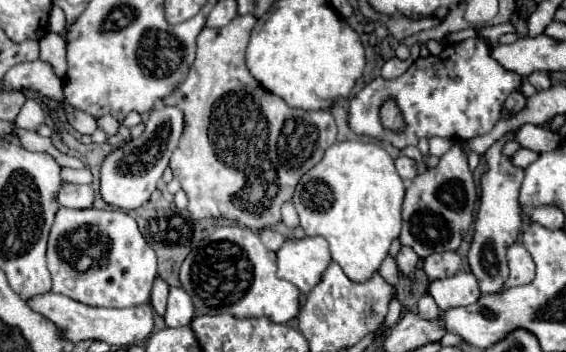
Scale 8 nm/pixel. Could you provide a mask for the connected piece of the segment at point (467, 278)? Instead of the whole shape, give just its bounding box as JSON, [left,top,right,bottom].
[429,271,481,311]

